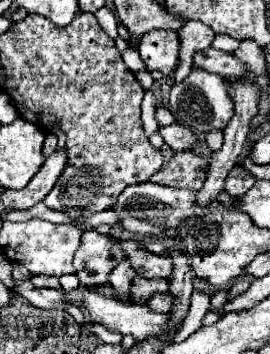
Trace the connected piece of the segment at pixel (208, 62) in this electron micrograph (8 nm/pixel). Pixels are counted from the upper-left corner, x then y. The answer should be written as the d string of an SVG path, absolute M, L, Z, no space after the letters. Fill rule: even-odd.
M205 48L193 56L193 66L205 68L207 72L215 72L225 80L235 80L245 74L243 64L229 56L229 52L221 52L215 48Z

